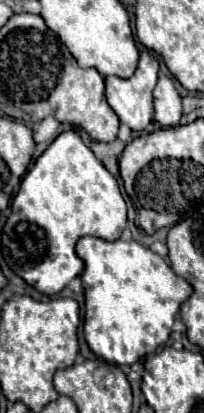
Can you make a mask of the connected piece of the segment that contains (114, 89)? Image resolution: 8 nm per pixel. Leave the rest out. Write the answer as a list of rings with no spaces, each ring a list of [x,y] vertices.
[[[143,51],[137,71],[129,79],[105,77],[107,103],[117,113],[121,123],[133,131],[143,131],[153,121],[153,87],[157,83],[159,61]]]

